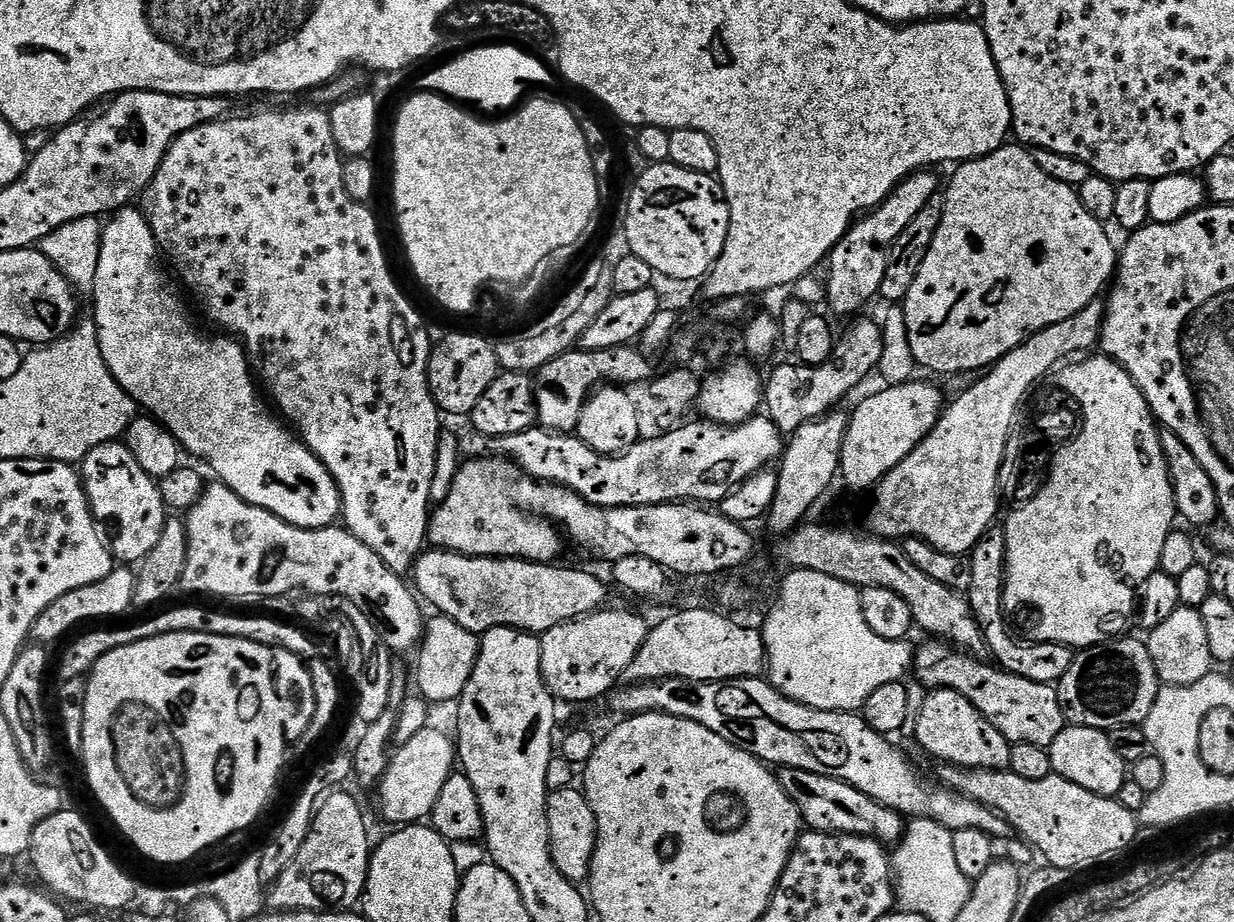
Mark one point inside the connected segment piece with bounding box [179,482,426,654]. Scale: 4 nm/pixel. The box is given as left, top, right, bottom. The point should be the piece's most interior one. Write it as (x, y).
(234, 548)

